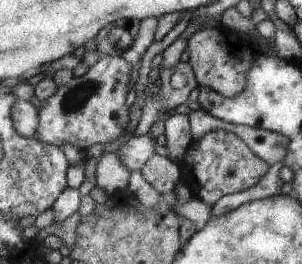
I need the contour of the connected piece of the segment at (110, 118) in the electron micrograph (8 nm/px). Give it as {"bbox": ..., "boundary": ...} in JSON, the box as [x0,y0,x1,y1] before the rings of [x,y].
{"bbox":[35,55,131,152],"boundary":[[[103,55],[83,75],[75,76],[68,84],[59,86],[38,110],[40,126],[35,135],[37,140],[59,148],[63,143],[70,143],[83,152],[95,143],[107,143],[123,135],[129,121],[129,107],[125,99],[131,69],[131,63],[127,63],[123,56]]]}

